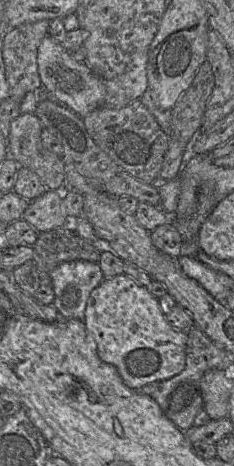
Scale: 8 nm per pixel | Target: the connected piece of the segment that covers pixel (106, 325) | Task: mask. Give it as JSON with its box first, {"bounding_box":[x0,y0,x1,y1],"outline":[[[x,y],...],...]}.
{"bounding_box":[84,273,188,390],"outline":[[[125,273],[104,279],[92,290],[85,308],[84,323],[97,345],[100,359],[115,366],[129,388],[139,390],[152,382],[172,378],[185,369],[188,334],[174,330],[160,308],[159,299]]]}

